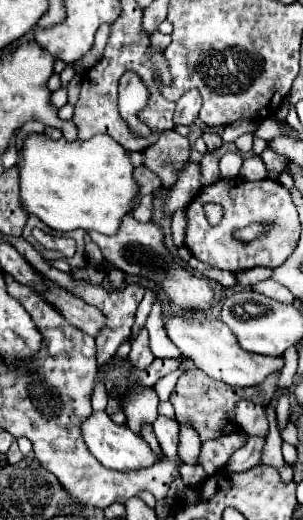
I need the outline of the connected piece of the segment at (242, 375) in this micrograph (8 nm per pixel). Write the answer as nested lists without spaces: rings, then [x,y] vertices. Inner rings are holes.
[[[166,317],[164,321],[166,333],[170,341],[180,349],[182,357],[190,359],[198,369],[202,369],[208,377],[222,381],[232,387],[254,387],[260,385],[270,373],[276,373],[284,367],[284,357],[264,357],[264,355],[254,355],[246,353],[240,345],[234,333],[222,323],[222,321],[198,321],[196,317],[192,319],[182,319],[182,317]]]

